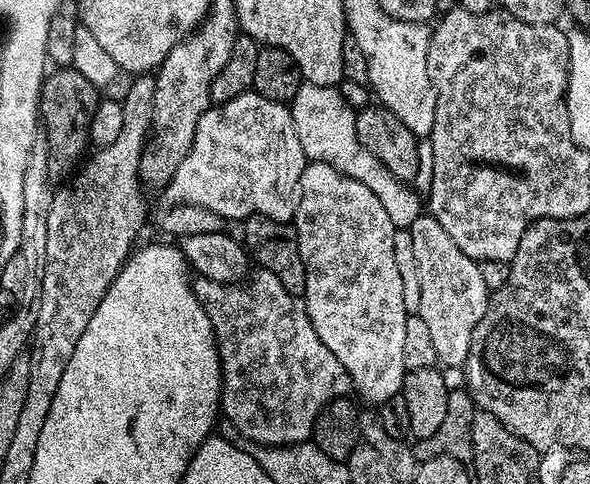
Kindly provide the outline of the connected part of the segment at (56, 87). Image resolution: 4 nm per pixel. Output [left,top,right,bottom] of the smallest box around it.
[38,67,100,180]

